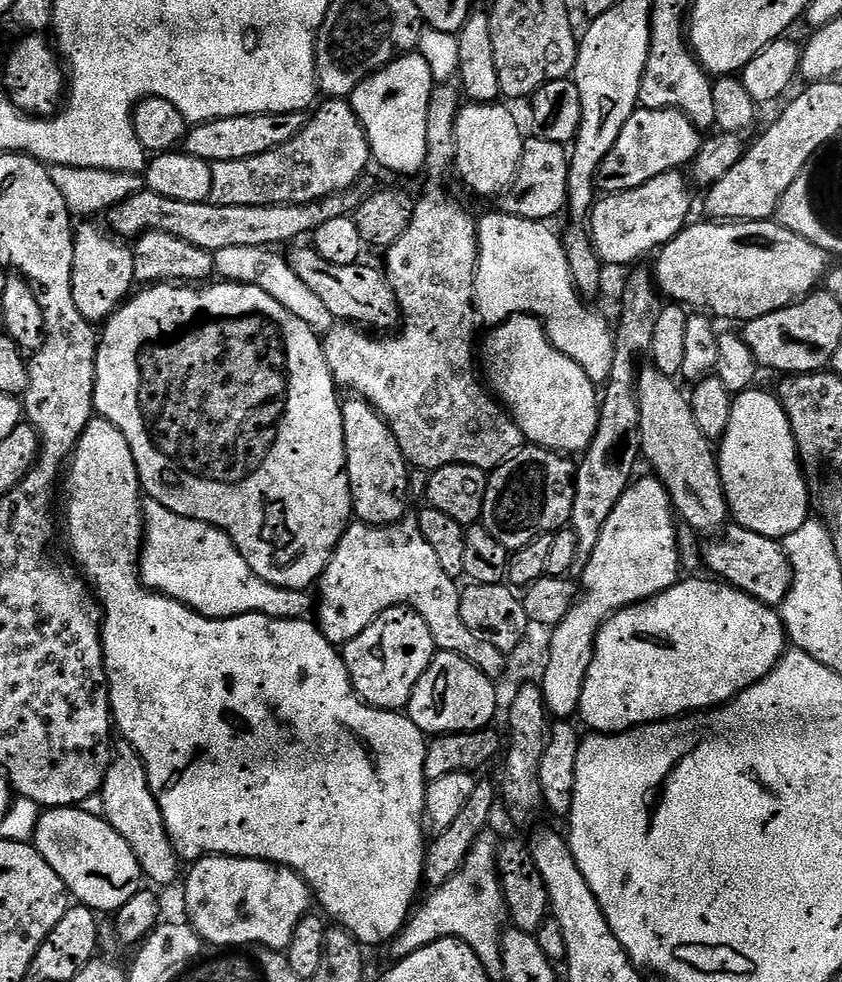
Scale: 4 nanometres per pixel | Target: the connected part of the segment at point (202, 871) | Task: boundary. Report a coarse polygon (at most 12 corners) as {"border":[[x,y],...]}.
{"border":[[206,856],[183,877],[205,945],[286,950],[314,897],[290,868]]}

